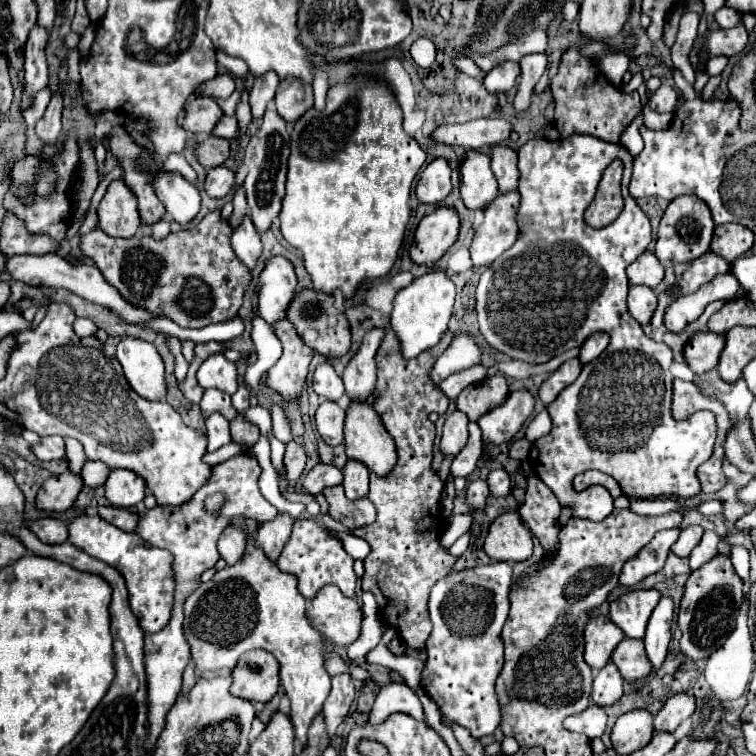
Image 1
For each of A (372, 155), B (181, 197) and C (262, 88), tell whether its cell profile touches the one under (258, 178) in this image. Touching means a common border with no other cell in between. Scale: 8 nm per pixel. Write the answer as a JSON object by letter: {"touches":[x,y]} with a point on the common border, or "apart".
{"A":{"touches":[286,173]},"B":"apart","C":{"touches":[264,113]}}

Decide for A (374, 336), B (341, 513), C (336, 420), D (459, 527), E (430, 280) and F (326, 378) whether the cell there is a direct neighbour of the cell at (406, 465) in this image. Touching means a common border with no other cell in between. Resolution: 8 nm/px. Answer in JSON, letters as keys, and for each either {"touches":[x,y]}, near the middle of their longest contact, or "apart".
{"A":{"touches":[376,365]},"B":{"touches":[376,514]},"C":"apart","D":{"touches":[440,536]},"E":{"touches":[418,354]},"F":"apart"}

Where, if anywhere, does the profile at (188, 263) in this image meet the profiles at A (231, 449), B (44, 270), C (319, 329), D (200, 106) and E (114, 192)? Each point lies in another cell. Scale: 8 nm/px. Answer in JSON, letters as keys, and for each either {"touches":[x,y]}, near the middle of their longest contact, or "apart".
{"A":"apart","B":{"touches":[121,294]},"C":"apart","D":"apart","E":{"touches":[114,236]}}

